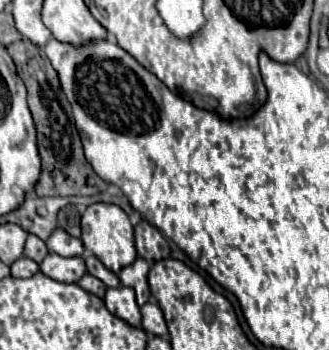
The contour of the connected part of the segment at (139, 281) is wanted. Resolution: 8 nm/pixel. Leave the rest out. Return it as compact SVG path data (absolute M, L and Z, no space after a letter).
M136 258L136 262L132 266L126 266L118 274L122 286L128 286L128 288L136 290L136 302L138 302L138 306L144 306L148 302L148 298L150 298L148 270L150 270L150 264L144 258Z

